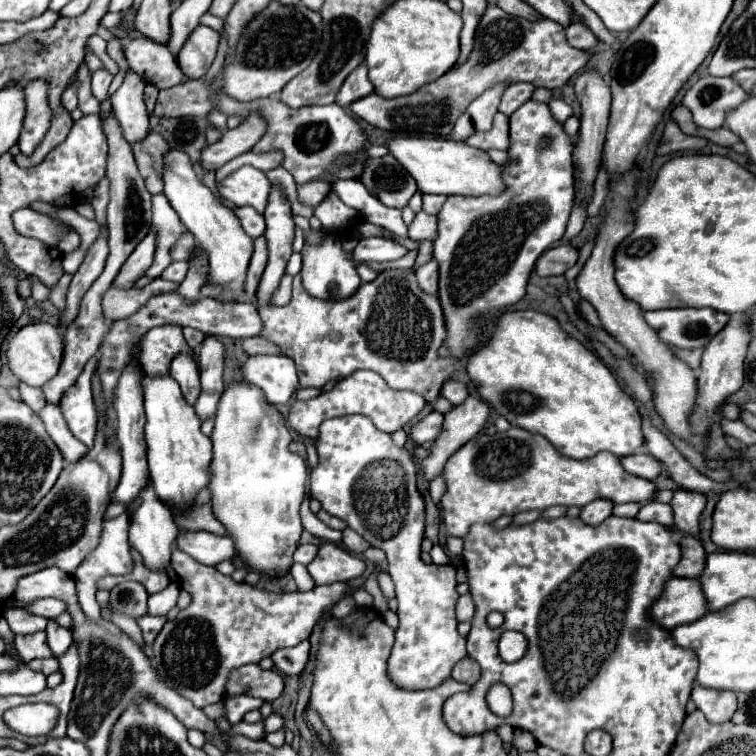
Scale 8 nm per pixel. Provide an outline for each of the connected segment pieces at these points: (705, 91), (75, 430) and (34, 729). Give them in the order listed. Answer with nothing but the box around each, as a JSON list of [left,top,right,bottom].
[[682,78,750,128],[60,358,96,448],[4,702,59,736]]

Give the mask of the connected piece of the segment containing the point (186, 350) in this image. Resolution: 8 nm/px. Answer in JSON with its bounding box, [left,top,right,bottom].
[140,324,192,376]

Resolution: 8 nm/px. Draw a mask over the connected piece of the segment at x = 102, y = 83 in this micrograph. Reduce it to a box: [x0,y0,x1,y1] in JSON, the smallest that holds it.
[92,70,112,100]

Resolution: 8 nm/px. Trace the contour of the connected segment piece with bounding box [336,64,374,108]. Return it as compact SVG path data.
M362 64L360 68L356 68L356 72L352 72L348 76L348 80L344 80L344 84L336 96L336 104L342 108L348 108L352 102L356 102L372 92L374 92L374 88L366 76L366 66Z

